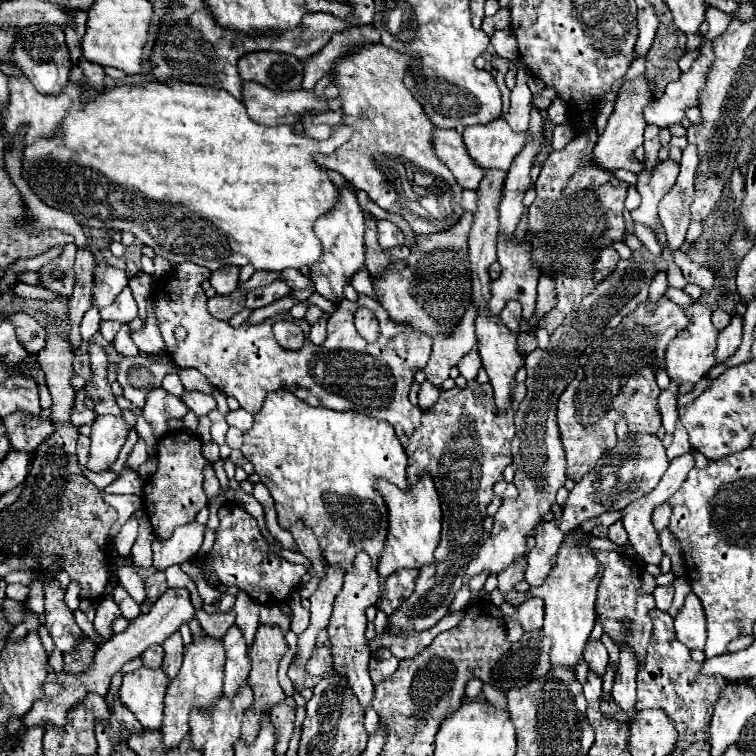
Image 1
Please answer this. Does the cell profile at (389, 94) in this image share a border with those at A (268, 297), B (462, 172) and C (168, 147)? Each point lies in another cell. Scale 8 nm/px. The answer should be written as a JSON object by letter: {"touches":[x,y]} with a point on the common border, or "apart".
{"A":"apart","B":{"touches":[443,162]},"C":{"touches":[334,149]}}

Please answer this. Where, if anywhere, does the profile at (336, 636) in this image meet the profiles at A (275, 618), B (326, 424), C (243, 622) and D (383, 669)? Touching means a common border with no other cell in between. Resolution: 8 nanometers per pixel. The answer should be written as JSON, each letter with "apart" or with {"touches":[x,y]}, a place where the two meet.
{"A":"apart","B":{"touches":[356,555]},"C":"apart","D":{"touches":[368,670]}}

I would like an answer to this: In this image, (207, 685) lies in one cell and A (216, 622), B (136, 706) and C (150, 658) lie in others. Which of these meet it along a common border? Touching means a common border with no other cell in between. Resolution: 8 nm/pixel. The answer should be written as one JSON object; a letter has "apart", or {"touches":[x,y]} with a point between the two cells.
{"A":{"touches":[212,635]},"B":{"touches":[164,703]},"C":"apart"}

